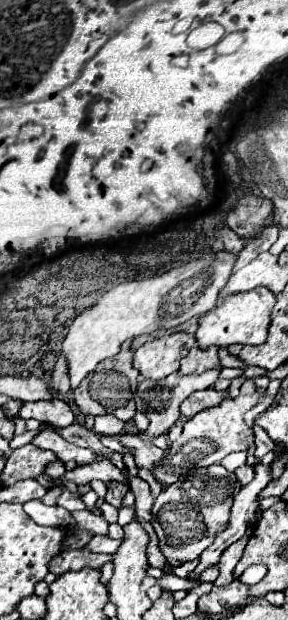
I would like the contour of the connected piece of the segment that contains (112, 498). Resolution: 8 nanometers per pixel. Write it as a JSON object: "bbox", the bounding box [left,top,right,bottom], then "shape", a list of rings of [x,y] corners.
{"bbox":[105,481,129,507],"shape":[[[111,481],[107,483],[107,495],[105,495],[105,501],[113,507],[121,507],[121,501],[125,497],[125,493],[129,491],[129,487],[125,483],[117,483],[117,481]]]}

